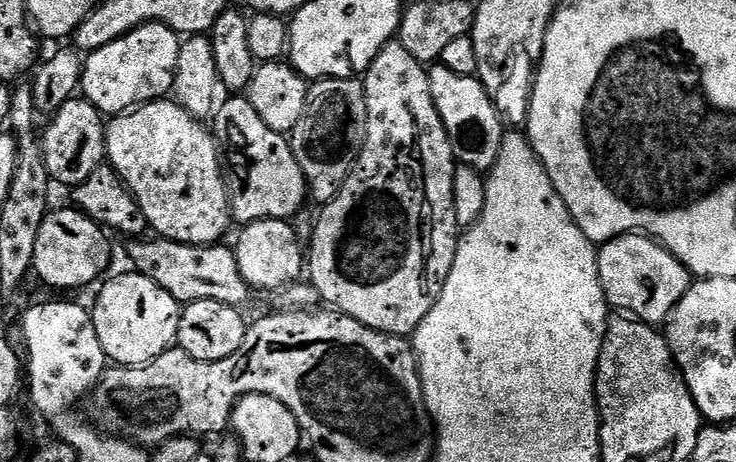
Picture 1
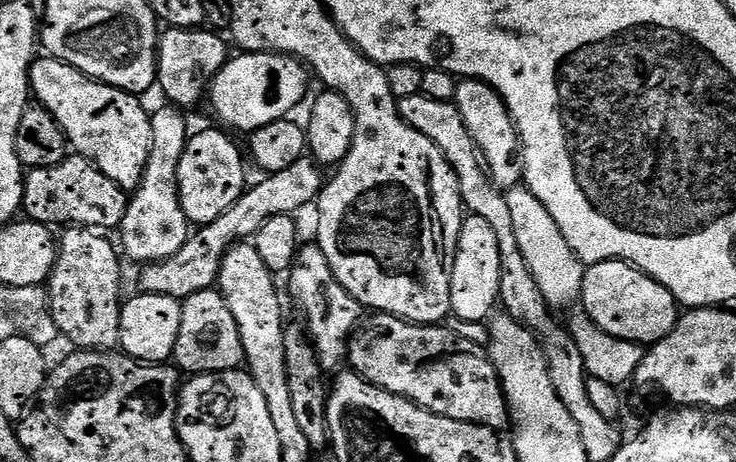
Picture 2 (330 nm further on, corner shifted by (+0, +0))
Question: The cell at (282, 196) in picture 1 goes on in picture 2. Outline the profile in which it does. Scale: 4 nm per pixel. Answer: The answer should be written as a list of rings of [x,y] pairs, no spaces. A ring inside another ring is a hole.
[[[208,128],[197,136],[196,133],[189,135],[182,162],[178,166],[182,208],[189,222],[196,226],[214,222],[214,218],[230,210],[230,206],[234,206],[234,202],[242,198],[250,184],[248,172],[244,169],[244,156],[240,153],[239,146],[228,137],[231,135],[227,131],[216,128]]]

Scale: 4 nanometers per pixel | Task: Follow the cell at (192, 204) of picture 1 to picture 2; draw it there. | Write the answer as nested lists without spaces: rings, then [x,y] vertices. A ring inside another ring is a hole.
[[[40,58],[33,63],[30,92],[35,99],[36,96],[40,99],[37,101],[46,110],[50,110],[52,117],[60,123],[62,130],[68,136],[69,145],[79,155],[94,166],[98,166],[98,170],[102,170],[106,178],[118,182],[120,188],[135,190],[140,187],[152,149],[152,117],[149,109],[146,110],[140,105],[139,95],[103,84],[101,80],[94,80],[85,72],[79,72],[74,66],[51,58]]]

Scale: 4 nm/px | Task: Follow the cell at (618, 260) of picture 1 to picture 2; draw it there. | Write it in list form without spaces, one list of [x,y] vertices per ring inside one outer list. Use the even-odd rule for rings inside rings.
[[[603,260],[601,264],[591,265],[584,274],[582,305],[590,318],[606,334],[645,346],[651,346],[662,338],[666,338],[666,334],[670,334],[674,330],[677,320],[682,315],[674,294],[670,294],[670,290],[666,290],[666,286],[662,286],[653,276],[647,276],[645,272],[635,268],[627,260]]]

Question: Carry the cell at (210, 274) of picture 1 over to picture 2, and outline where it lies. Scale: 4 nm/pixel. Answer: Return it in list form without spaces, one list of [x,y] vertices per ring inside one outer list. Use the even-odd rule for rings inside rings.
[[[372,314],[367,317],[362,330],[348,341],[347,363],[368,383],[378,386],[395,396],[406,398],[442,418],[454,418],[471,424],[485,424],[488,428],[503,430],[509,427],[510,413],[500,375],[492,364],[489,349],[456,332],[435,324],[412,324],[397,316]]]

